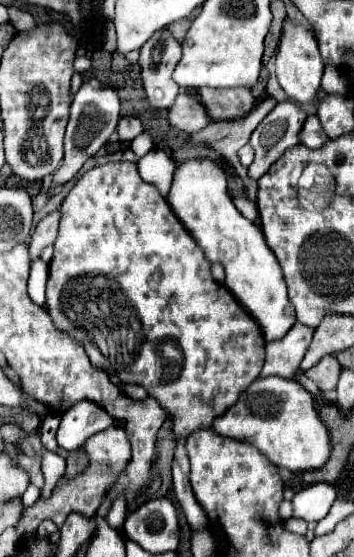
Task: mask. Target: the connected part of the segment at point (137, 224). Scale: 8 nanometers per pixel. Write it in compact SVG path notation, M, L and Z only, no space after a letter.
M107 162L105 166L97 166L87 170L77 184L69 190L69 194L63 198L61 202L61 222L59 222L59 232L57 232L57 240L53 244L55 252L53 258L49 262L49 280L47 280L47 312L53 318L53 324L57 330L65 332L69 338L77 340L91 364L95 368L105 370L109 376L117 376L121 382L131 382L131 384L139 384L147 390L149 396L153 396L155 400L159 400L159 404L169 410L171 416L175 416L173 420L173 432L177 436L177 450L175 450L175 462L173 462L173 494L191 526L191 532L201 532L201 530L209 530L211 524L207 522L207 514L201 508L201 504L195 500L191 484L189 484L189 462L187 462L187 452L185 452L185 440L187 434L195 432L201 426L211 426L213 418L217 418L219 414L223 414L229 406L233 406L239 398L239 394L261 374L263 368L263 360L265 360L265 342L263 342L263 334L257 326L257 322L243 310L243 306L239 306L237 312L237 300L233 298L233 294L223 286L217 284L211 278L211 264L205 260L203 252L199 250L197 242L191 238L191 234L187 234L185 226L175 218L175 214L171 212L171 208L167 206L165 198L161 196L159 188L155 184L145 182L139 176L137 164L135 162Z

